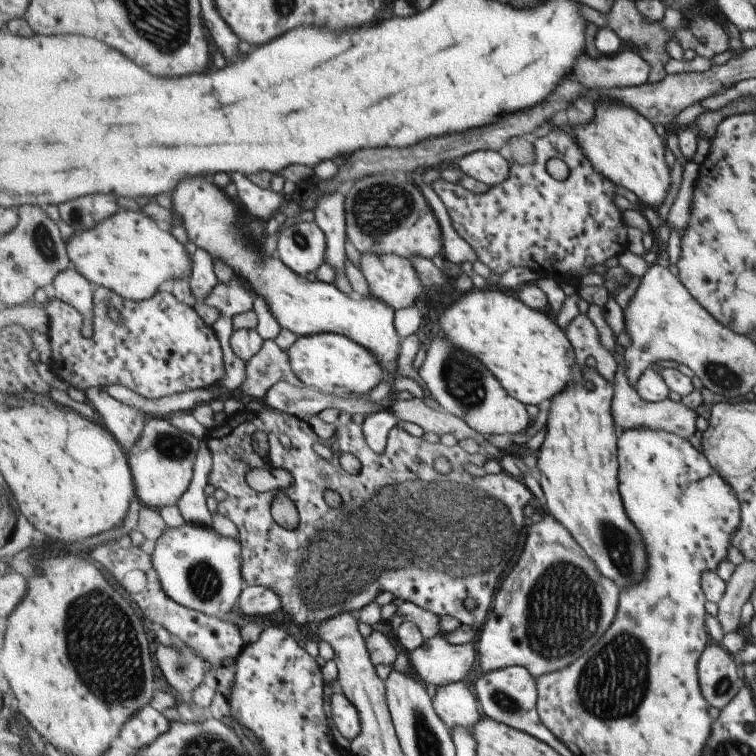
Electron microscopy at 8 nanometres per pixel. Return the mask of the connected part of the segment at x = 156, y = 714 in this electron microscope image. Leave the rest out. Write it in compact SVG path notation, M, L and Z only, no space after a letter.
M149 704L125 722L120 738L133 750L140 751L145 746L151 746L169 728L171 721L167 720L167 716Z

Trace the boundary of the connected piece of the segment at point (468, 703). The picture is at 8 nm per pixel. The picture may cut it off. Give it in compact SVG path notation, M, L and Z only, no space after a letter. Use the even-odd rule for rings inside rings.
M456 682L441 686L436 690L433 704L441 720L452 728L465 726L471 730L481 720L475 694L465 682Z

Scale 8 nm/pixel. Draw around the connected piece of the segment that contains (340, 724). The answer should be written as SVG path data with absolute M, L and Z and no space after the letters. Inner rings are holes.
M338 689L331 696L329 707L332 709L331 718L340 734L350 742L360 736L363 725L361 724L360 711L343 690Z

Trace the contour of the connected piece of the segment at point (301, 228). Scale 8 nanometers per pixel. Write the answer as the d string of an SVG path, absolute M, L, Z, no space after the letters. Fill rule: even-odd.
M316 221L299 222L283 230L279 237L280 258L295 272L317 272L327 260L328 239Z

